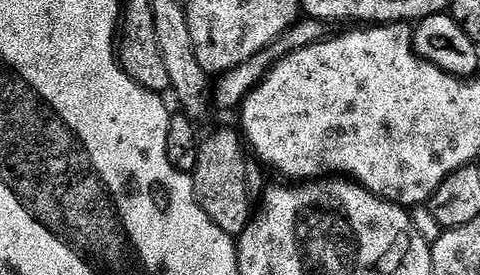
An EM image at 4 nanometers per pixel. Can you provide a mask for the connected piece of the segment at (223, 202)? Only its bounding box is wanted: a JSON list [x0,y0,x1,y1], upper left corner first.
[193,128,253,237]

